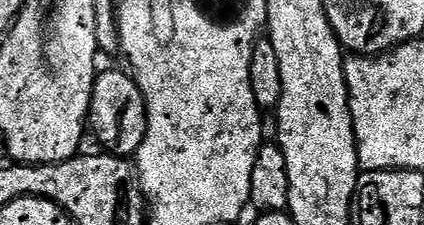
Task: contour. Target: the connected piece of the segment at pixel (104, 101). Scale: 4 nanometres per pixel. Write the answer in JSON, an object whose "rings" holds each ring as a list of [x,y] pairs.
{"rings":[[[127,70],[104,71],[97,74],[92,90],[92,100],[88,106],[90,131],[96,134],[105,152],[121,157],[135,156],[142,145],[148,128],[148,110],[144,104],[144,94],[135,78]]]}

